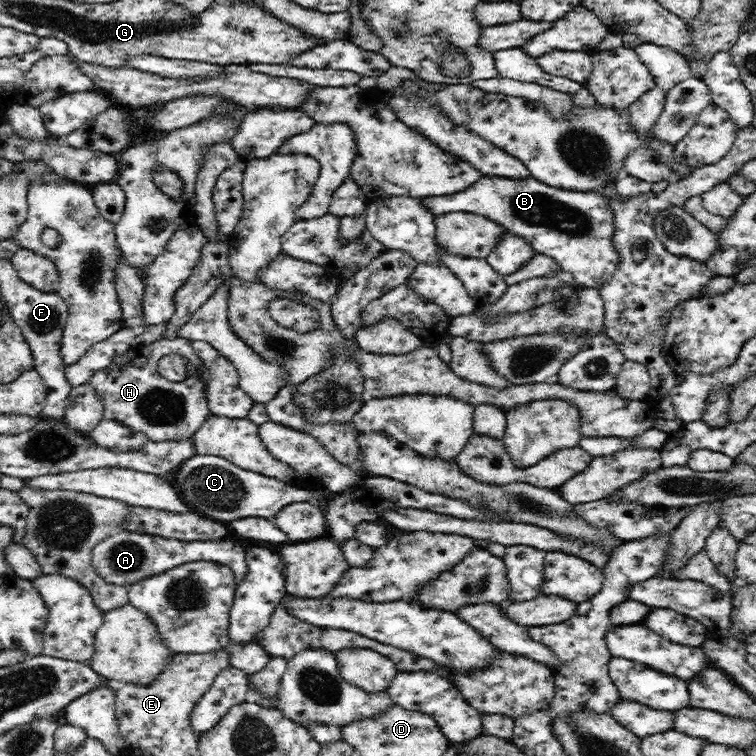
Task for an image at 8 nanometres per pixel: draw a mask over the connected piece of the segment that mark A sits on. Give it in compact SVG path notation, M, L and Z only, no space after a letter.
M117 530L114 535L107 536L96 544L91 552L91 565L102 577L104 582L124 586L133 586L141 580L172 570L182 564L193 563L198 560L223 564L233 574L235 588L238 589L248 574L246 548L228 536L212 538L212 540L170 540L162 536L150 536L146 533Z

